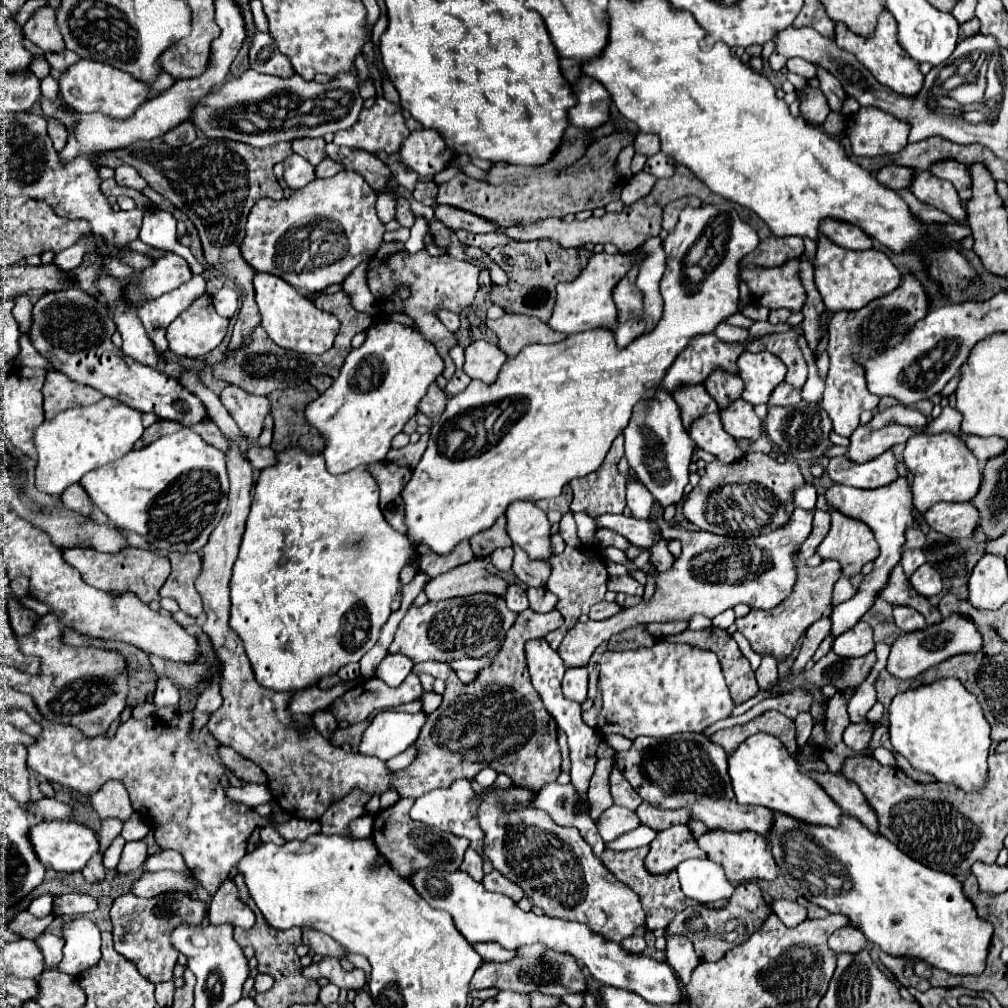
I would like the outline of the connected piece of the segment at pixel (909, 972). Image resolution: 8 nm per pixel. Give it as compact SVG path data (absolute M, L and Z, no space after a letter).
M879 954L879 960L895 974L895 978L905 986L905 988L909 988L909 986L913 986L913 988L917 988L917 990L929 990L931 988L931 984L925 980L925 978L921 978L921 976L917 976L915 972L913 972L913 962L911 962L911 958L895 958L895 956L889 956L889 954Z

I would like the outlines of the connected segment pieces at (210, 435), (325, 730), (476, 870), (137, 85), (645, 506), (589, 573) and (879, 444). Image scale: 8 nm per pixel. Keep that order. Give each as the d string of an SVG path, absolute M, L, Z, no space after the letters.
M209 418L193 424L191 430L197 432L197 434L199 434L205 442L209 442L211 446L215 446L215 448L219 448L219 450L223 450L223 452L227 450L227 442L223 442L223 438L221 438L221 434L219 434L219 428L217 428Z
M325 709L318 710L312 716L315 728L320 732L320 734L326 738L330 739L332 733L337 729L338 722L331 712L327 712Z
M467 848L465 858L463 858L463 864L461 864L461 870L463 870L463 872L467 872L473 880L481 882L481 878L483 878L481 864L483 864L483 858L481 858L473 848Z
M81 60L67 74L59 80L59 90L63 100L77 112L101 112L105 116L111 116L115 120L127 120L131 118L141 104L147 102L149 86L147 82L131 76L129 72L117 70L109 64L93 62L93 60Z
M633 478L627 484L627 506L631 508L631 516L645 520L651 516L651 508L653 508L653 496L651 492L637 480Z
M567 546L561 554L553 556L553 558L549 560L549 564L551 564L551 578L549 578L549 582L547 582L547 588L559 598L555 608L563 614L565 622L563 622L561 628L549 632L549 634L545 636L545 640L547 640L547 644L549 644L553 650L557 650L559 644L561 644L561 640L563 640L563 636L567 634L567 630L577 624L579 616L581 616L581 614L587 614L593 604L604 600L605 594L608 591L607 582L609 575L607 570L605 570L603 558L595 558L593 562L587 562L587 558L583 556L583 550L581 550L581 548L571 548L571 546Z
M891 424L881 430L869 430L859 426L849 438L851 444L849 444L847 458L851 458L853 462L867 462L871 458L877 458L885 450L889 450L893 444L907 442L915 434L919 434L919 428L903 426L903 424L895 424L895 426Z

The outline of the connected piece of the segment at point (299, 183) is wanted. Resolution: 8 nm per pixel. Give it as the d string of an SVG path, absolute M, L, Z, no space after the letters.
M291 154L283 160L283 166L285 166L285 182L289 184L289 188L297 190L297 188L303 188L307 182L311 182L315 178L315 168L305 160L305 158L299 158L299 154Z

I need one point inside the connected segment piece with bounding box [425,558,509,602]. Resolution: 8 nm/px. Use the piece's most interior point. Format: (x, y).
(470, 578)

